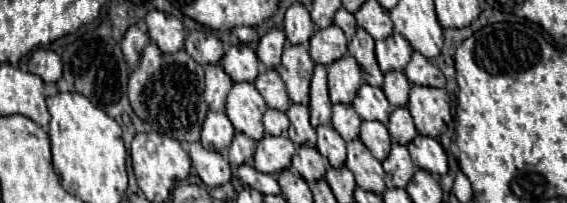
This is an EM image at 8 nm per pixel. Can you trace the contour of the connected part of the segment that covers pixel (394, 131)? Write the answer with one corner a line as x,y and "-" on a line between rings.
395,108
389,116
389,124
387,124
387,130
391,134
391,138
397,142
397,144
403,144
407,146
415,136
417,136
417,130
415,130
415,124
411,120
411,114
407,112
407,108

